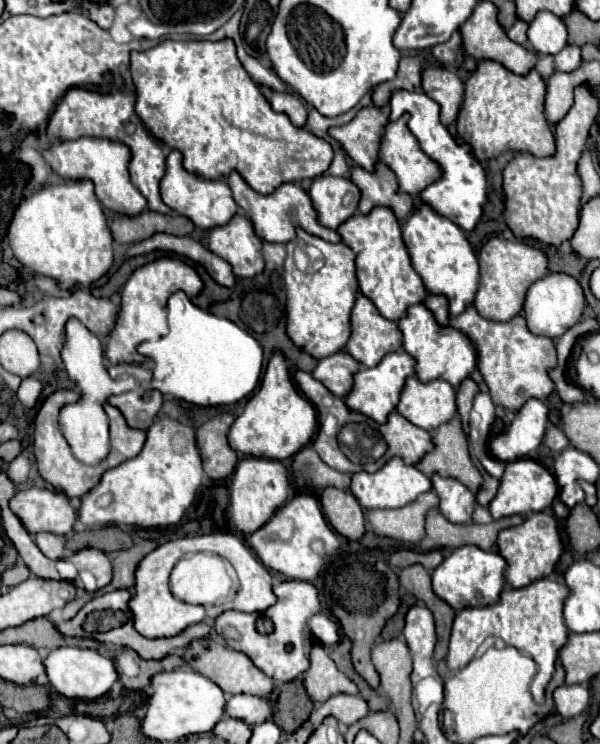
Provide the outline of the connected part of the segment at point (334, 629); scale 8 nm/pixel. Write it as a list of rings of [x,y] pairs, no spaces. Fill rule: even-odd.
[[[327,612],[311,616],[309,618],[309,628],[315,634],[315,638],[325,646],[333,646],[333,644],[339,642],[339,624]]]

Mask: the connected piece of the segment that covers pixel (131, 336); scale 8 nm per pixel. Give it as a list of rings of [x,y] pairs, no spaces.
[[[159,258],[155,262],[149,262],[137,268],[121,290],[121,306],[117,314],[117,324],[113,332],[107,336],[107,346],[105,346],[107,360],[111,364],[121,364],[121,362],[143,364],[145,356],[137,354],[137,344],[145,340],[155,340],[167,334],[167,310],[165,310],[167,298],[177,290],[183,290],[189,298],[193,298],[201,292],[201,288],[203,288],[203,282],[197,276],[197,272],[181,260]]]

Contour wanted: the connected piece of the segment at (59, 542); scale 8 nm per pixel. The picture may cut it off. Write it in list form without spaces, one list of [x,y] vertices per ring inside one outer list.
[[[41,532],[35,536],[35,544],[41,548],[41,552],[53,560],[65,558],[67,556],[67,548],[65,548],[65,536],[57,536],[57,534],[49,534],[49,532]]]

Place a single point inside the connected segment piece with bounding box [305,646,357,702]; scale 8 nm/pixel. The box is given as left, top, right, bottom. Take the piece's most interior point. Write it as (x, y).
(322, 680)

